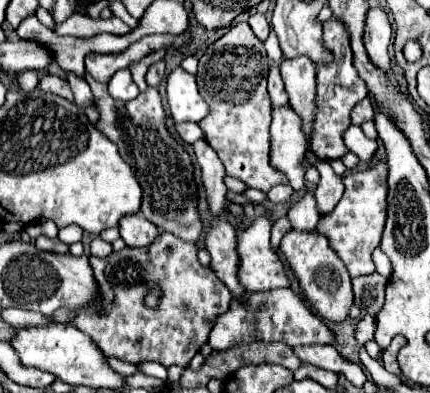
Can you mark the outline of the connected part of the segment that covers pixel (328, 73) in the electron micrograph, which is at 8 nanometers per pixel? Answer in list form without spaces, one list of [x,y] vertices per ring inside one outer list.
[[[331,18],[323,24],[323,38],[327,48],[335,52],[335,64],[317,70],[317,118],[315,136],[311,138],[311,150],[315,152],[315,156],[319,156],[319,160],[335,160],[347,154],[347,146],[343,144],[343,132],[351,124],[349,112],[357,104],[357,100],[363,100],[369,94],[369,90],[353,66],[353,50],[349,44],[347,26],[341,20]]]

